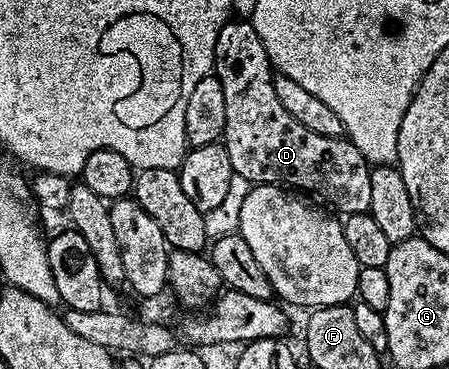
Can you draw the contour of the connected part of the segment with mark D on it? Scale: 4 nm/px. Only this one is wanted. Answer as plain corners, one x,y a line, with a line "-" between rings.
234,17
220,29
216,39
212,74
220,81
220,89
224,89
224,129
221,142
226,144
228,161
232,161
235,175
244,177
252,185
276,183
290,189
297,189
299,192
311,191
312,194
327,199
335,207
333,210
342,211
343,216
369,212
372,201
371,164
366,162
360,149
356,149
356,145
349,139
324,137
320,133
312,133
312,129
304,129
304,125
294,120
284,110
284,105
276,101
274,88
276,72
270,66
264,41
260,41
253,22
242,17

